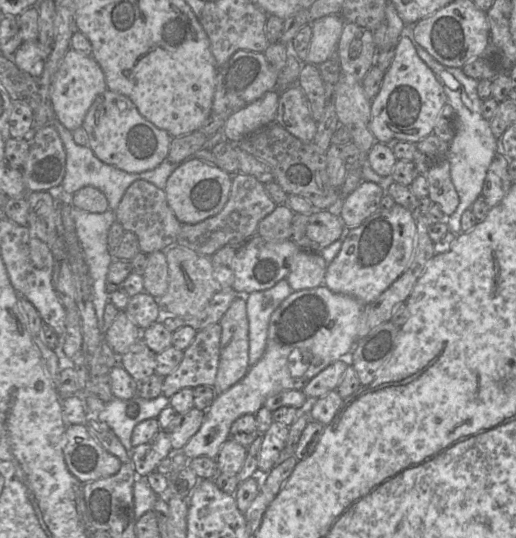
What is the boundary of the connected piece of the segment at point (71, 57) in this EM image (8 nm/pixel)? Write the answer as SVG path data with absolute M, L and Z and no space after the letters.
M72 47L64 56L52 85L52 105L55 117L69 131L82 126L84 118L94 100L107 89L105 75L93 56L86 56Z

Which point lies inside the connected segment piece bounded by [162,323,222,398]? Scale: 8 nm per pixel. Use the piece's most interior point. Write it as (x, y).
(199, 366)

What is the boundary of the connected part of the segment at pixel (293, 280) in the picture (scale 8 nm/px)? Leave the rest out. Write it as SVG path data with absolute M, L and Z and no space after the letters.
M301 249L292 259L286 280L293 291L316 288L324 285L327 266L320 252Z

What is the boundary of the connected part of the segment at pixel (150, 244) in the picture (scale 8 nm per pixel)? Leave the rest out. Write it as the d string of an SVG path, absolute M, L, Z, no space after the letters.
M137 180L128 187L115 211L115 216L125 231L137 236L140 252L144 254L164 251L176 245L177 236L183 225L169 207L165 190L144 180Z

